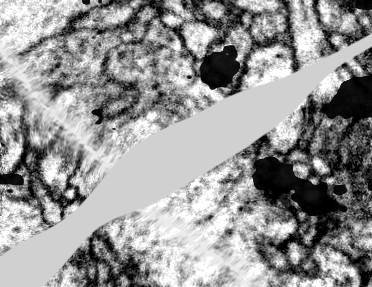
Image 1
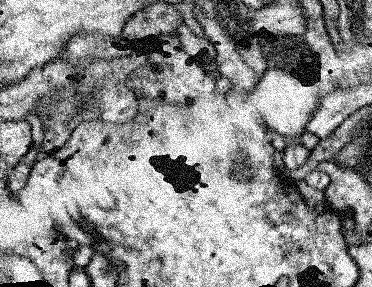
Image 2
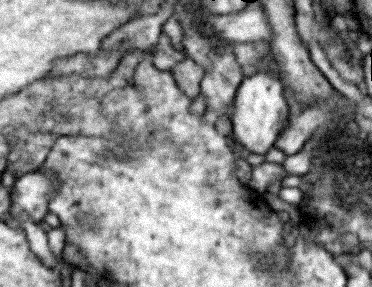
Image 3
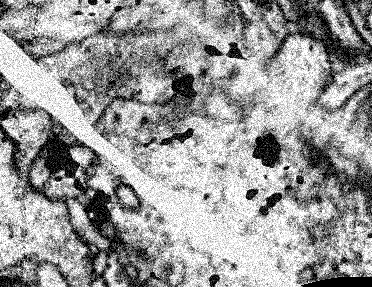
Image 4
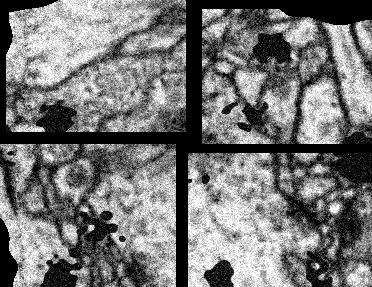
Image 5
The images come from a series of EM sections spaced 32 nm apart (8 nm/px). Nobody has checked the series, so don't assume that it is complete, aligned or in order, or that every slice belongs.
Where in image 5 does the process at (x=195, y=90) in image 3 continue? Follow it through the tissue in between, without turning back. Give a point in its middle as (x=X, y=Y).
(x=248, y=83)

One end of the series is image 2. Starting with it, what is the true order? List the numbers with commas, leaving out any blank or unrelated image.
2, 4, 3, 1, 5

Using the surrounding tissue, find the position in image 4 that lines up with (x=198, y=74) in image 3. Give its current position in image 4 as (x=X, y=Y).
(x=245, y=25)

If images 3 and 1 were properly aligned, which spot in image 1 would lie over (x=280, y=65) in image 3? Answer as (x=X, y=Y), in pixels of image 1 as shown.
(x=296, y=42)

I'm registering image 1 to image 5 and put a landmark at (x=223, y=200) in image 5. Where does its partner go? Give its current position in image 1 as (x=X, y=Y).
(x=202, y=187)

